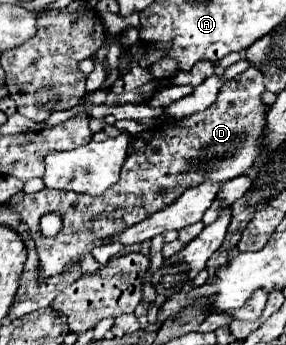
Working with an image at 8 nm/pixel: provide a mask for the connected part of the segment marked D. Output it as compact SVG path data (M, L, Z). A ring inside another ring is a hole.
M250 66L246 72L222 86L216 102L208 110L158 126L150 144L136 140L134 146L128 148L120 180L100 198L50 188L44 188L38 194L26 194L26 198L16 204L16 210L28 224L36 242L40 278L60 274L68 264L80 260L82 254L92 252L92 248L100 246L100 242L112 234L122 232L124 228L170 206L184 190L200 186L200 182L206 180L226 182L250 170L260 152L258 142L266 126L262 92L262 74ZM50 212L62 216L62 230L54 238L42 236L40 232L40 218Z

